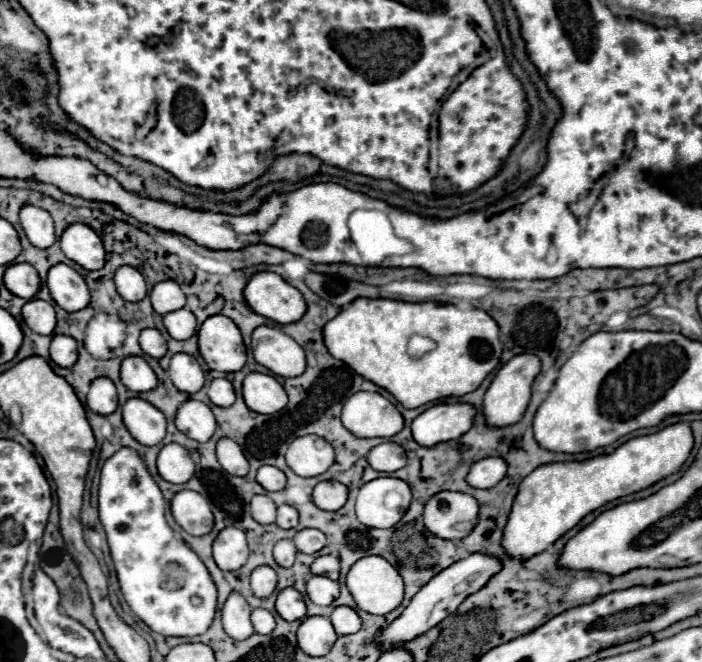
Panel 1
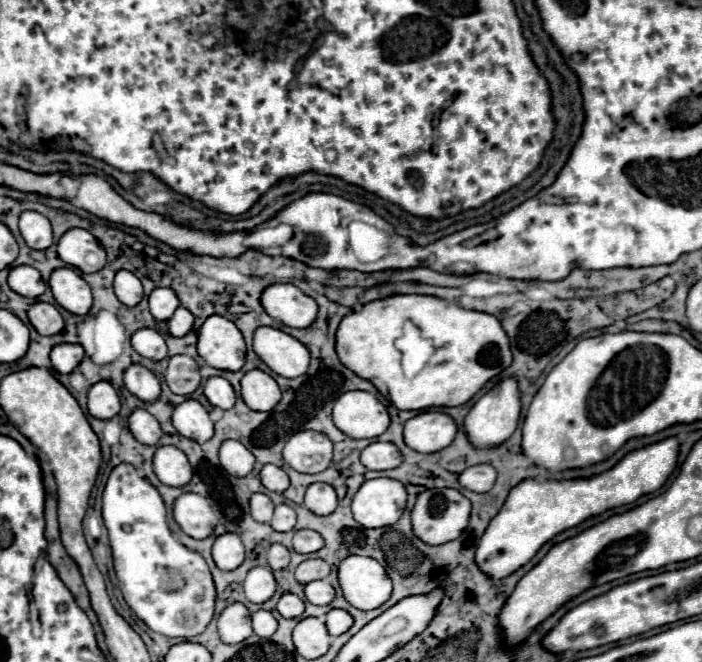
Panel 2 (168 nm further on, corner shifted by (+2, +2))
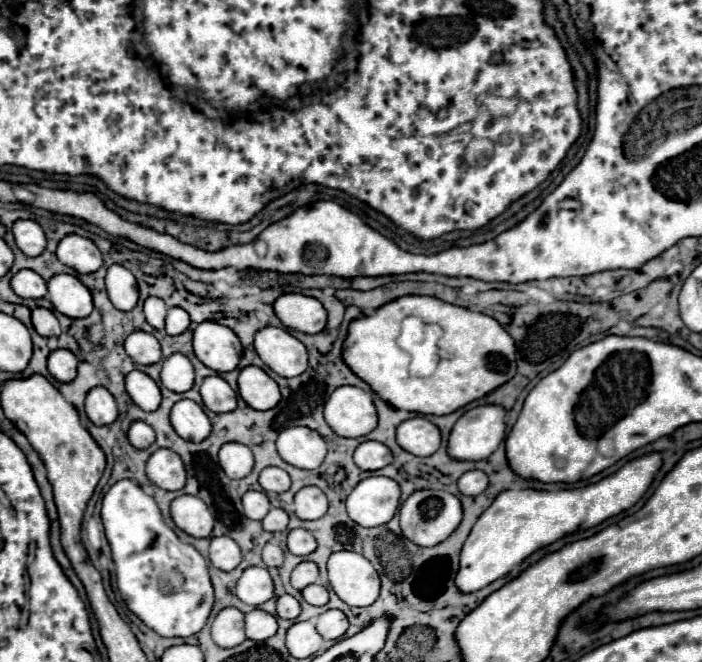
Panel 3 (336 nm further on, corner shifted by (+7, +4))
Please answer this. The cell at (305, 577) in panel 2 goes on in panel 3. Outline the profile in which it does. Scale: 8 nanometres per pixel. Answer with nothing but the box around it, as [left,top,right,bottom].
[291,562,319,590]

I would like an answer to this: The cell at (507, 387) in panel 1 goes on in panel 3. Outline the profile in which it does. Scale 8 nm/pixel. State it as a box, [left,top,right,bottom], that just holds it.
[447,406,505,460]

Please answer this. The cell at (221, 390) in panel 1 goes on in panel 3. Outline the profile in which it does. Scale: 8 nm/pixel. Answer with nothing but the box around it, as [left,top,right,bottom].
[201,376,237,414]

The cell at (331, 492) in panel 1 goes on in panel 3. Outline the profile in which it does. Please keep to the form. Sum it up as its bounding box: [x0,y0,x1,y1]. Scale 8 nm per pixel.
[295,486,327,520]

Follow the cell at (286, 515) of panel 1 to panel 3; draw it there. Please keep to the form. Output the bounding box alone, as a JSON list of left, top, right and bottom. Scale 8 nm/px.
[261,508,289,534]

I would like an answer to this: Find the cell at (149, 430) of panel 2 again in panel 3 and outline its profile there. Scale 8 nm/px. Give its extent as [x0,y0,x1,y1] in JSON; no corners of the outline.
[127,420,155,450]

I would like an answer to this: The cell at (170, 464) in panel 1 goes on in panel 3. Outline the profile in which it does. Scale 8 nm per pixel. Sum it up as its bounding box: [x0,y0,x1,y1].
[147,448,185,490]

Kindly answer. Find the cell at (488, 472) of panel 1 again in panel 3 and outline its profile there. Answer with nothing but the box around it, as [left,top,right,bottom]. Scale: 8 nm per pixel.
[459,470,489,496]

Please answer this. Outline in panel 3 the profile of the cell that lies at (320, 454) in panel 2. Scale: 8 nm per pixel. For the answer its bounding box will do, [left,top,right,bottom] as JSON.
[277,428,327,470]

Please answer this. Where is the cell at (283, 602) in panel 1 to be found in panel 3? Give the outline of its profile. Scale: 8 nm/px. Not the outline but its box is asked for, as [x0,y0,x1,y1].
[277,594,301,620]

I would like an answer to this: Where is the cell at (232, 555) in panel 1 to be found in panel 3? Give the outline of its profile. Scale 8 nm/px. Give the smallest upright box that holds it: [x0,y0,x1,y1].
[209,536,241,570]

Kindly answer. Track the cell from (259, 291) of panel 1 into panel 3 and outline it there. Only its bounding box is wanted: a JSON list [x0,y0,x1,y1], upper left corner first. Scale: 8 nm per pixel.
[273,294,327,334]

